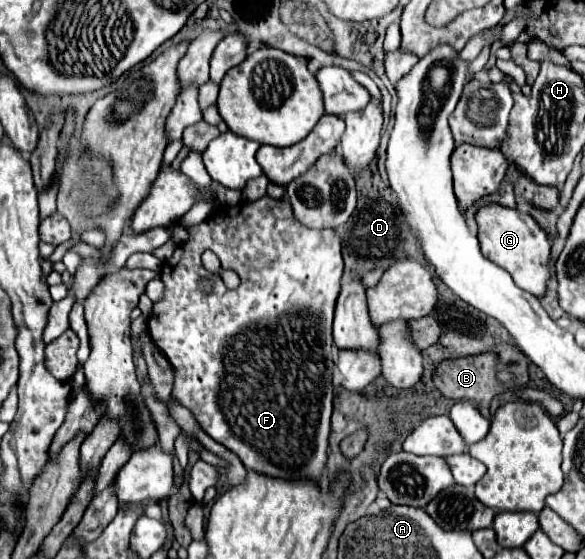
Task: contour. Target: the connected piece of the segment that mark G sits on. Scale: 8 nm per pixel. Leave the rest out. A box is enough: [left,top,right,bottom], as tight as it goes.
[476,204,550,296]

